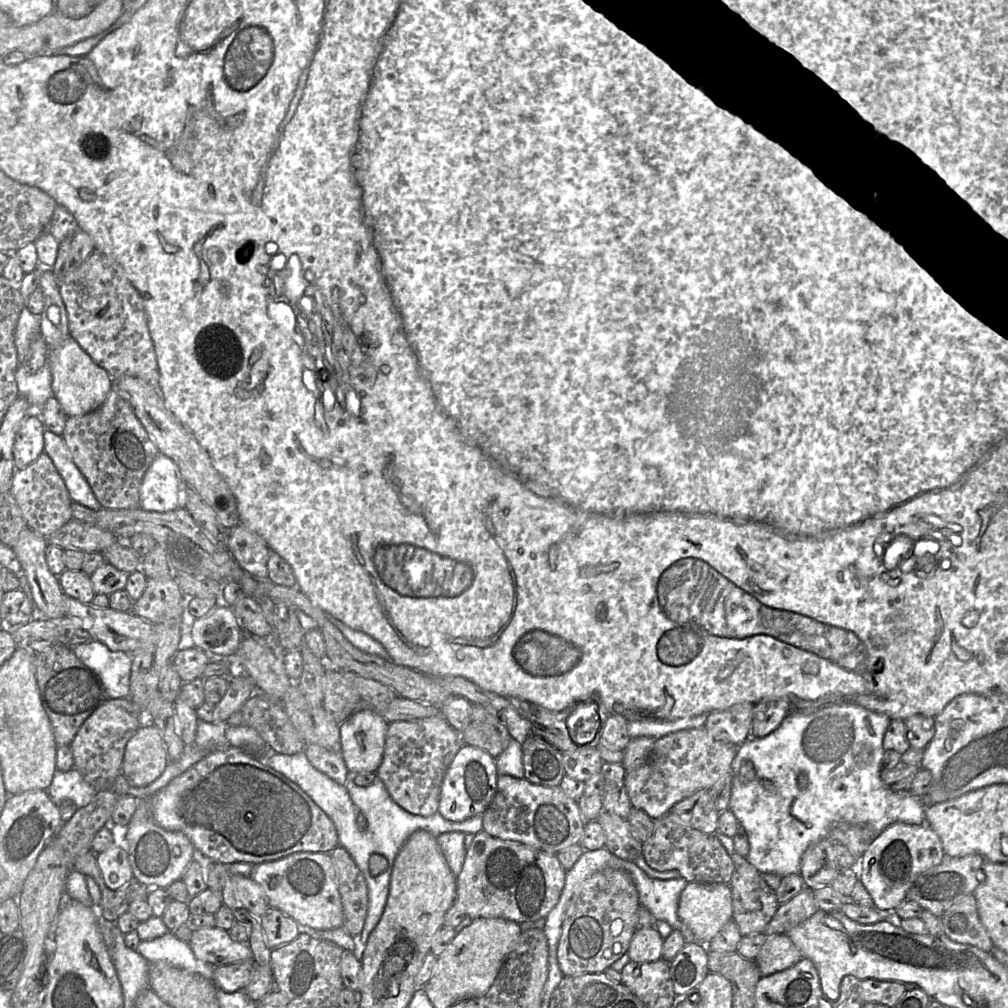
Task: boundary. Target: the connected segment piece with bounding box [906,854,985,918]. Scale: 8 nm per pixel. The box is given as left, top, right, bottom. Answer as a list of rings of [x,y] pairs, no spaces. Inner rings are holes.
[[[944,854],[942,861],[927,871],[918,875],[908,888],[906,900],[914,901],[923,910],[931,912],[936,917],[942,914],[957,900],[965,895],[973,894],[982,880],[982,866],[985,859],[978,855],[952,857]]]

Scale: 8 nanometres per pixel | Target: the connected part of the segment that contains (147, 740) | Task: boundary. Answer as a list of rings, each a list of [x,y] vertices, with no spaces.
[[[153,725],[141,727],[127,742],[122,775],[133,787],[145,787],[154,782],[169,763],[166,747]]]

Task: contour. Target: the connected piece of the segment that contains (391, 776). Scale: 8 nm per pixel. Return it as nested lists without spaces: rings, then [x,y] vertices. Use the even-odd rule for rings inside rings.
[[[442,715],[391,722],[387,728],[383,759],[376,775],[402,809],[415,815],[432,815],[438,812],[445,773],[463,745],[462,732],[455,730]]]

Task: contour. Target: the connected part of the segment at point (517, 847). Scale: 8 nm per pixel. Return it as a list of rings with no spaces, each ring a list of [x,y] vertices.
[[[481,830],[474,835],[457,876],[455,903],[462,904],[465,915],[473,920],[503,918],[518,924],[536,921],[546,918],[558,903],[566,872],[556,854],[495,838]]]

